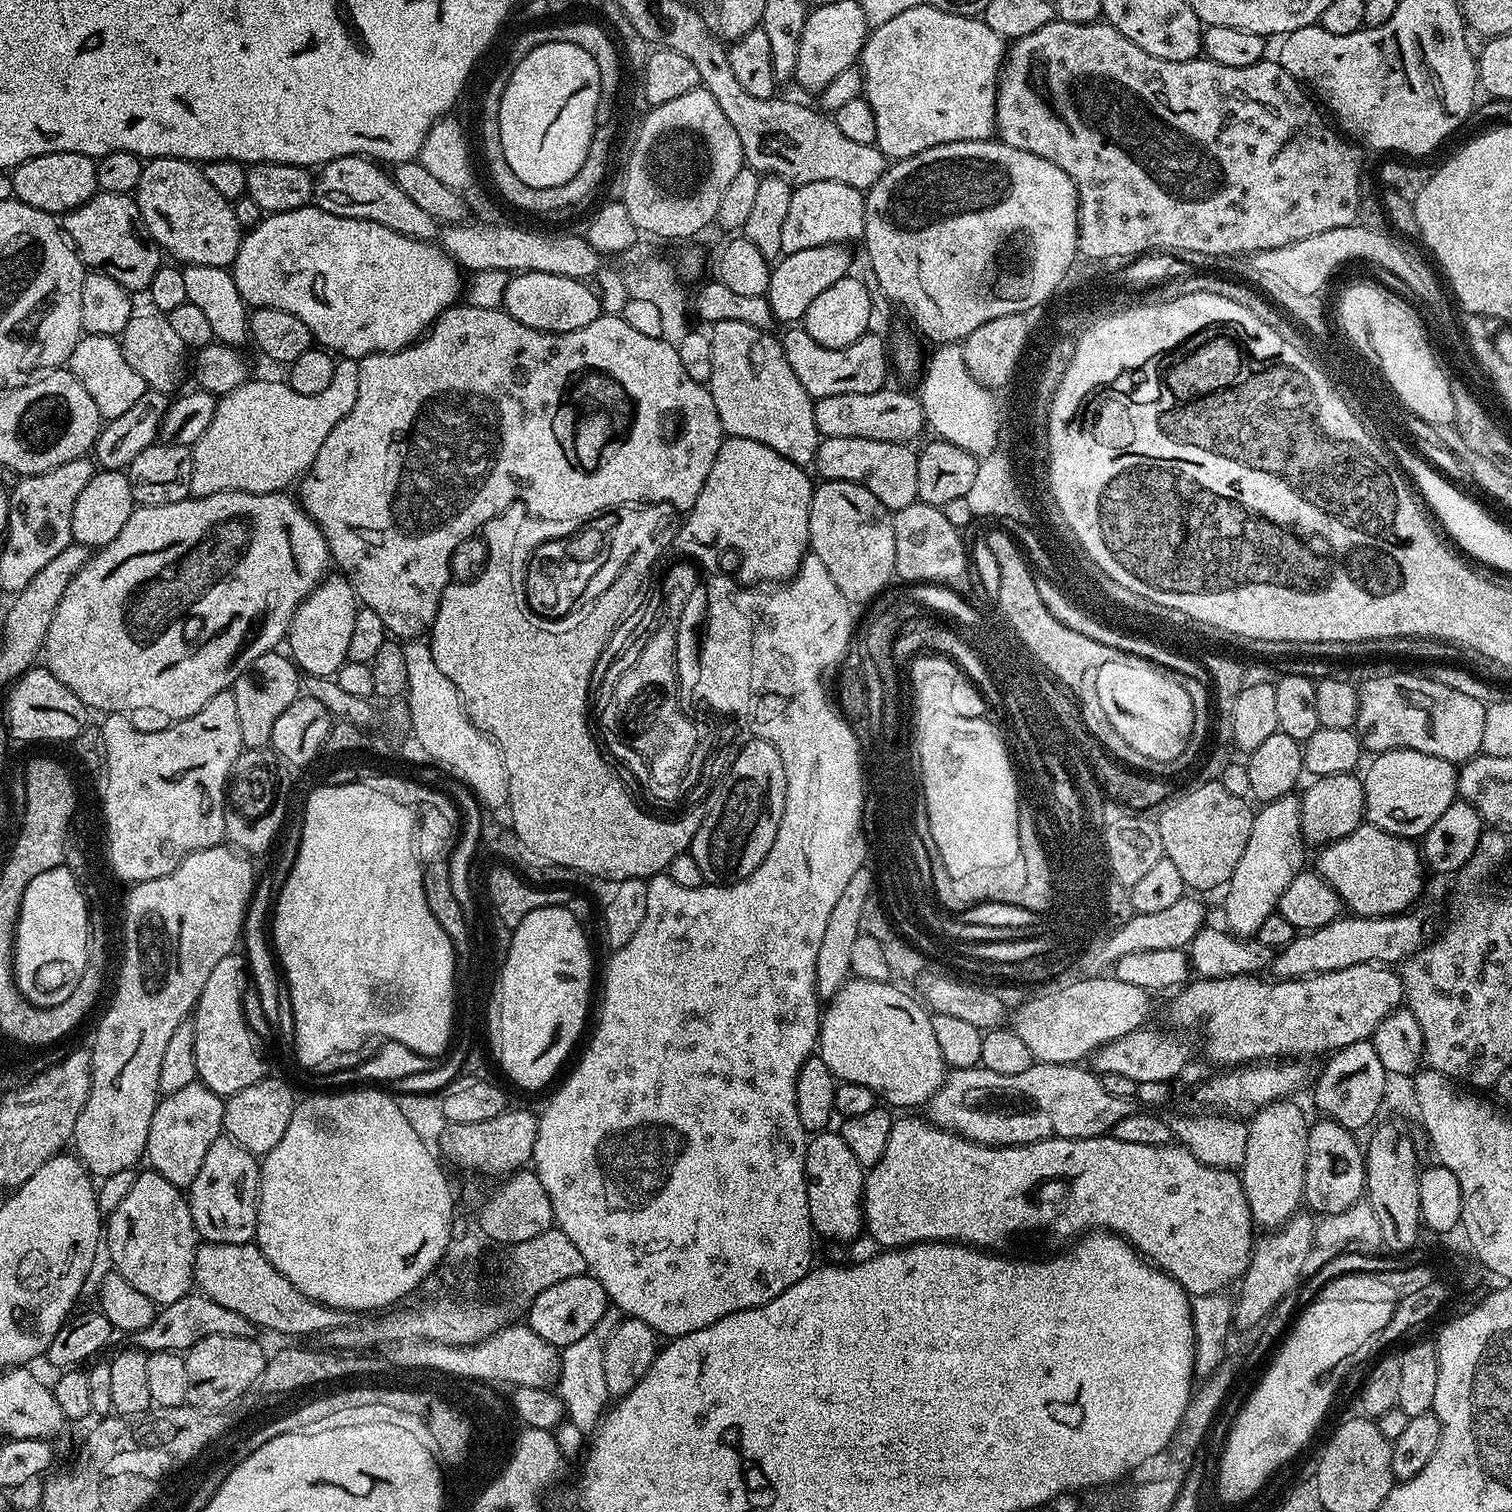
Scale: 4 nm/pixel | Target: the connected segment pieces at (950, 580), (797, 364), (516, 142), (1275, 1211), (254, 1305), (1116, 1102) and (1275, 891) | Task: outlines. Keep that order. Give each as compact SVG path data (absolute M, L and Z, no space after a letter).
M919 502L906 506L902 510L898 510L892 517L892 525L894 526L894 562L896 563L896 576L899 579L906 580L905 582L915 582L917 585L943 585L945 588L951 588L956 593L968 594L968 591L973 591L974 580L970 575L970 564L968 568L968 552L964 549L964 540L961 529L950 526L949 520L946 519L943 507L934 504L921 504Z
M804 327L789 328L792 329L779 343L798 382L806 386L806 394L821 400L830 394L870 394L885 387L887 380L884 379L888 372L890 376L890 348L886 340L875 336L875 331L865 332L862 338L858 338L850 346L827 348L814 342L814 338L810 338Z
M549 42L535 47L511 67L498 106L502 154L526 186L562 186L582 170L596 132L598 66L584 49L571 42Z
M1292 1098L1275 1100L1247 1121L1246 1154L1238 1175L1244 1183L1253 1225L1257 1229L1264 1228L1260 1230L1279 1230L1296 1215L1304 1200L1310 1119L1296 1102Z
M201 1243L196 1249L194 1262L194 1284L203 1295L208 1296L218 1306L242 1314L257 1329L269 1328L284 1336L314 1336L318 1332L327 1334L342 1326L354 1323L353 1313L343 1312L306 1298L302 1290L297 1290L269 1260L260 1253L255 1243L209 1244Z
M1034 1062L1023 1074L994 1074L982 1067L953 1068L942 1086L928 1099L927 1119L940 1128L956 1132L979 1144L1033 1144L1039 1140L1081 1140L1111 1133L1123 1116L1134 1111L1131 1099L1109 1094L1100 1076L1087 1067L1074 1064L1041 1064Z
M1289 794L1277 800L1267 801L1264 808L1255 813L1250 826L1250 842L1246 842L1246 850L1242 850L1242 858L1238 858L1238 866L1234 866L1234 874L1228 879L1224 896L1224 920L1227 931L1233 936L1243 936L1245 938L1255 937L1258 926L1270 918L1272 912L1277 911L1282 894L1286 886L1300 872L1305 871L1304 848L1306 841L1302 834L1302 818L1300 817L1301 797L1296 794Z

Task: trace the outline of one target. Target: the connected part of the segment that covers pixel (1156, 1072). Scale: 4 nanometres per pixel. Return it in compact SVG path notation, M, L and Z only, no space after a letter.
M1145 1026L1137 1032L1114 1038L1114 1042L1104 1044L1092 1053L1090 1064L1100 1076L1122 1074L1131 1078L1136 1085L1142 1082L1172 1082L1192 1060L1192 1044L1187 1040L1189 1037L1184 1036L1175 1036L1172 1032L1155 1032L1152 1026Z

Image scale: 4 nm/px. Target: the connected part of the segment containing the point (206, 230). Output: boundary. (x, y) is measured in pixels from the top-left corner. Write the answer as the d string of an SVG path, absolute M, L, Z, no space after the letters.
M157 156L144 164L142 178L134 199L140 207L140 217L148 233L156 239L173 261L187 266L218 266L228 268L240 249L242 229L235 218L233 201L222 198L210 182L206 182L203 167L190 160Z

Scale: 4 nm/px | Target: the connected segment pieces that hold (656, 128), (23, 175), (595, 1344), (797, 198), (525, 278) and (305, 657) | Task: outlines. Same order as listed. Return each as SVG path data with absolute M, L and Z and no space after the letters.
M701 86L670 102L649 107L647 111L636 132L628 165L624 168L622 203L626 206L637 233L649 232L664 240L684 240L687 236L696 236L708 223L715 221L722 196L729 189L738 170L745 167L738 133L725 114L722 114L713 95Z
M55 152L30 158L11 169L12 194L24 204L43 212L63 214L82 206L96 195L96 160L77 152Z
M610 1310L600 1319L598 1326L590 1330L585 1337L580 1338L578 1342L572 1342L570 1346L561 1351L560 1374L557 1377L556 1392L565 1404L565 1415L569 1423L577 1426L578 1430L582 1430L586 1436L596 1431L610 1402L606 1390L603 1359L605 1358L606 1343L617 1323L617 1313Z
M810 182L793 187L786 222L782 225L782 253L810 250L810 246L827 244L851 245L851 240L859 241L864 234L865 193L854 186L842 186L842 182Z
M524 272L513 275L505 292L503 307L516 321L540 332L558 334L588 326L602 314L597 291L585 281L545 272Z
M343 574L325 576L323 582L296 607L292 624L288 628L286 648L301 673L335 677L348 660L350 633L354 631L357 607L356 592Z

